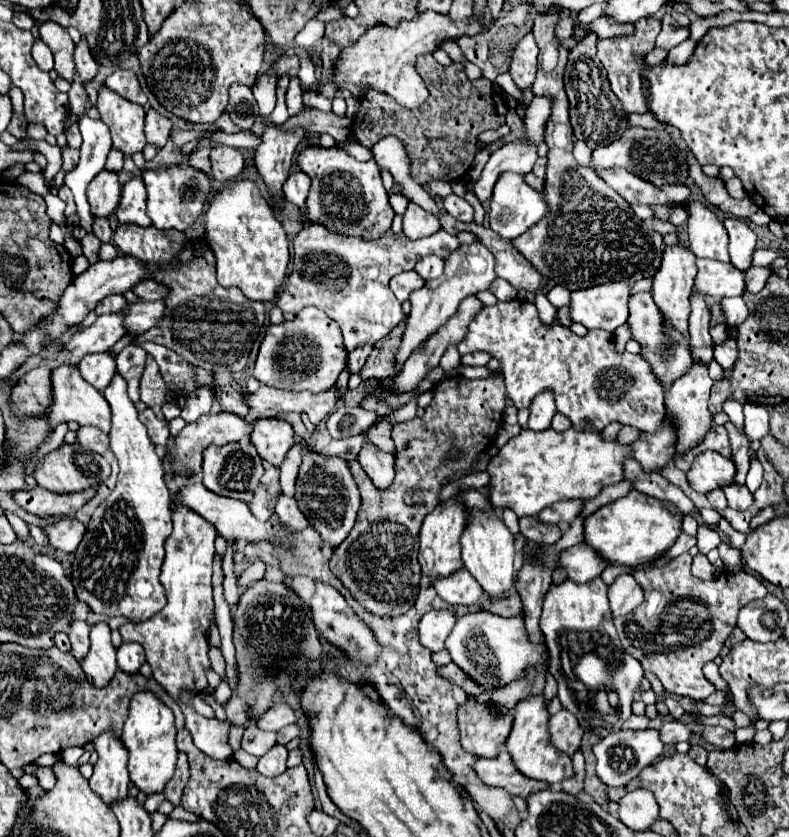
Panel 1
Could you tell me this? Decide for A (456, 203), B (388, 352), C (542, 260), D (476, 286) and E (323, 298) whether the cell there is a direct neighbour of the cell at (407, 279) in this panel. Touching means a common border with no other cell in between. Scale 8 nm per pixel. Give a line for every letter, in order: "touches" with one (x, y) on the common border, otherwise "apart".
A: apart
B: apart
C: apart
D: touches (416, 290)
E: touches (390, 286)

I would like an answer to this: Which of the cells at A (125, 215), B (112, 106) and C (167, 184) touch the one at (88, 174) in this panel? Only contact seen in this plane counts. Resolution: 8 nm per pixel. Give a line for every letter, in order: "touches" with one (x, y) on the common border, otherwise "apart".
A: apart
B: touches (109, 131)
C: apart

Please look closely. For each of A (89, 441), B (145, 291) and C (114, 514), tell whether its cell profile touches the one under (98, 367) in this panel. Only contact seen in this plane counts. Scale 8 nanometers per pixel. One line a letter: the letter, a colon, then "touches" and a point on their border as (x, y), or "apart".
A: apart
B: apart
C: touches (109, 383)

